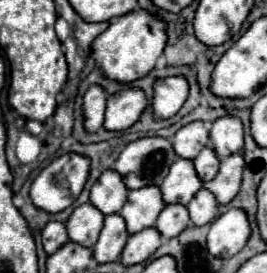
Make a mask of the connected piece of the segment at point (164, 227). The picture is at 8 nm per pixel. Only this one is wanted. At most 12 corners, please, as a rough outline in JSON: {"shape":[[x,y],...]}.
{"shape":[[168,204],[158,216],[162,236],[178,236],[190,224],[184,204]]}

